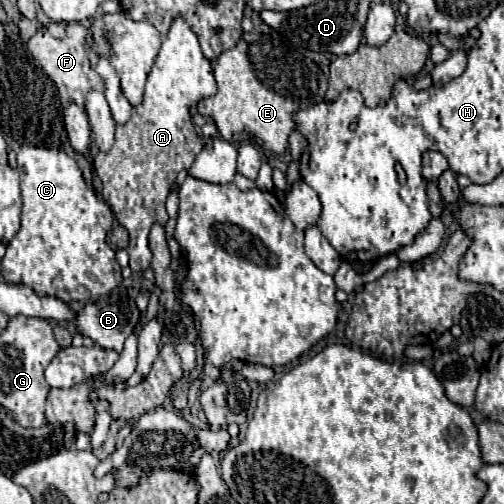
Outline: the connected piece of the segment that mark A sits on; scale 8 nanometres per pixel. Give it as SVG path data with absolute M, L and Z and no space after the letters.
M176 18L148 74L142 104L134 108L128 124L116 126L116 142L112 150L94 158L96 174L104 184L102 198L130 234L126 250L130 254L130 270L134 274L144 272L150 266L152 252L148 248L148 234L152 224L164 226L168 222L164 204L176 174L192 166L194 158L204 148L194 130L190 108L212 94L216 94L212 64L204 58L198 38L190 26L182 18Z

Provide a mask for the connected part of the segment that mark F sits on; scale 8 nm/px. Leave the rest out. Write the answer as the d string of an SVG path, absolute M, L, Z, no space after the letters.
M70 22L66 26L66 36L62 40L58 40L54 36L38 30L36 36L32 36L30 42L28 42L28 50L32 52L34 60L42 66L42 70L58 86L58 92L60 92L62 102L72 102L72 104L84 106L86 94L90 90L104 92L104 80L98 76L98 72L90 66L90 60L88 60L88 52L86 52L88 34L90 34L90 30L86 26L82 26L80 22Z

